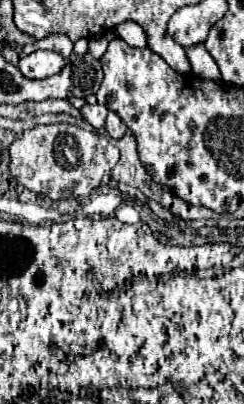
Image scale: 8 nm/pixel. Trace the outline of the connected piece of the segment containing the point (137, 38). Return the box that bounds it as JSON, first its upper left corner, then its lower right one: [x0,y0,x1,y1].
[112,22,146,48]

